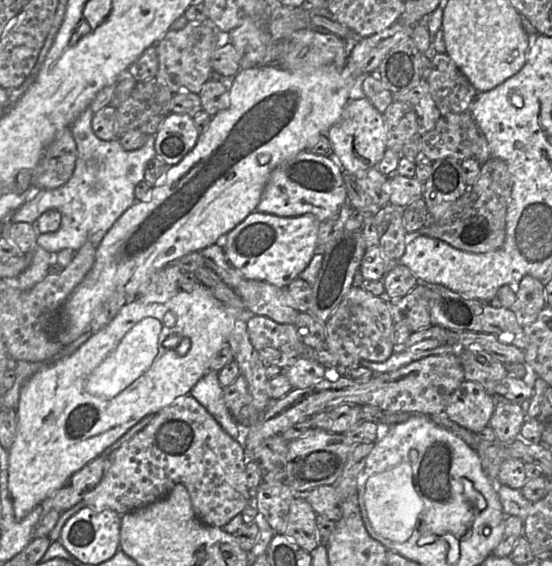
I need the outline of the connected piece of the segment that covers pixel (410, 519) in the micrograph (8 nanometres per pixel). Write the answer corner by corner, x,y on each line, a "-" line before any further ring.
406,463
372,475
367,481
363,501
373,529
382,537
397,543
410,538
423,509
423,501
412,483
411,466

